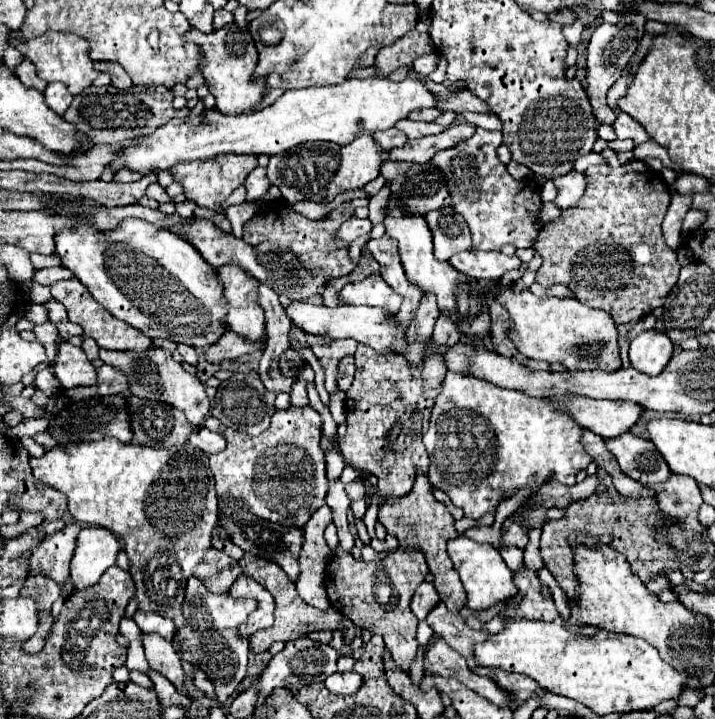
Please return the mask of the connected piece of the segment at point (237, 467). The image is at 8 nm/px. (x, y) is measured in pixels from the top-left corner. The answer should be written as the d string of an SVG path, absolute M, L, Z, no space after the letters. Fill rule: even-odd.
M289 407L287 411L277 411L271 419L271 427L257 437L229 427L225 429L215 417L207 417L205 427L223 433L227 439L227 447L221 453L211 455L211 471L219 495L229 493L233 499L245 503L253 515L299 529L325 505L325 457L319 447L321 415L313 407Z

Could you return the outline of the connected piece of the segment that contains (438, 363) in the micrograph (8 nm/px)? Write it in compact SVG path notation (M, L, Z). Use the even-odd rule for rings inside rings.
M429 357L425 363L423 363L423 381L425 381L425 389L429 391L429 389L435 389L435 387L439 387L441 383L443 383L443 379L445 379L445 373L447 373L447 367L445 367L445 363L443 363L443 359L441 357Z

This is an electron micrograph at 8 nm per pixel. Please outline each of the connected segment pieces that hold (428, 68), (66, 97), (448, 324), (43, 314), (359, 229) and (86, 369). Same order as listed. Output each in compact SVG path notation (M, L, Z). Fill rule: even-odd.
M429 53L429 55L421 55L415 59L413 63L413 69L417 73L423 73L423 75L429 75L431 71L435 71L439 65L439 55L437 53Z
M49 83L43 95L45 95L49 109L53 109L57 115L63 115L73 101L73 95L67 91L63 83Z
M441 313L435 323L435 331L433 331L435 345L455 345L459 341L459 337L461 337L461 333L459 333L459 327L455 325L455 321L447 321L447 313Z
M29 305L25 317L27 317L29 321L33 321L35 325L45 323L45 321L47 321L47 309L45 309L43 305Z
M351 217L349 221L345 221L341 225L341 229L337 231L337 237L343 239L345 243L351 243L355 241L359 235L365 235L365 233L371 233L373 225L369 219L357 219L357 217Z
M61 341L57 347L53 373L65 389L73 389L79 385L93 385L97 381L95 367L87 359L85 351L67 341Z

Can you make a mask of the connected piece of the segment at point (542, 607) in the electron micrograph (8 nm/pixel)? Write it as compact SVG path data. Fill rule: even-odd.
M525 565L515 571L513 581L517 585L517 595L507 599L505 609L499 613L503 619L535 619L535 621L555 621L559 617L553 597L543 595L543 583L537 571Z

